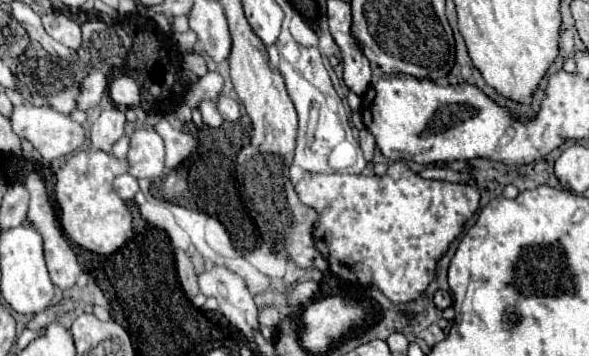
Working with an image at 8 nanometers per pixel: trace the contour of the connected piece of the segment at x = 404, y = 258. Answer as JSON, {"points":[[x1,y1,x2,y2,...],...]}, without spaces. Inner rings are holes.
{"points":[[393,163,385,177,365,175,313,175,305,173,295,185,299,199,319,213,313,229,315,247,329,261,333,274,359,285,379,287,393,303,417,299,435,277,435,263,447,251,449,243,461,233,463,223,479,207,479,191,465,183,429,181,409,171,405,163]]}

